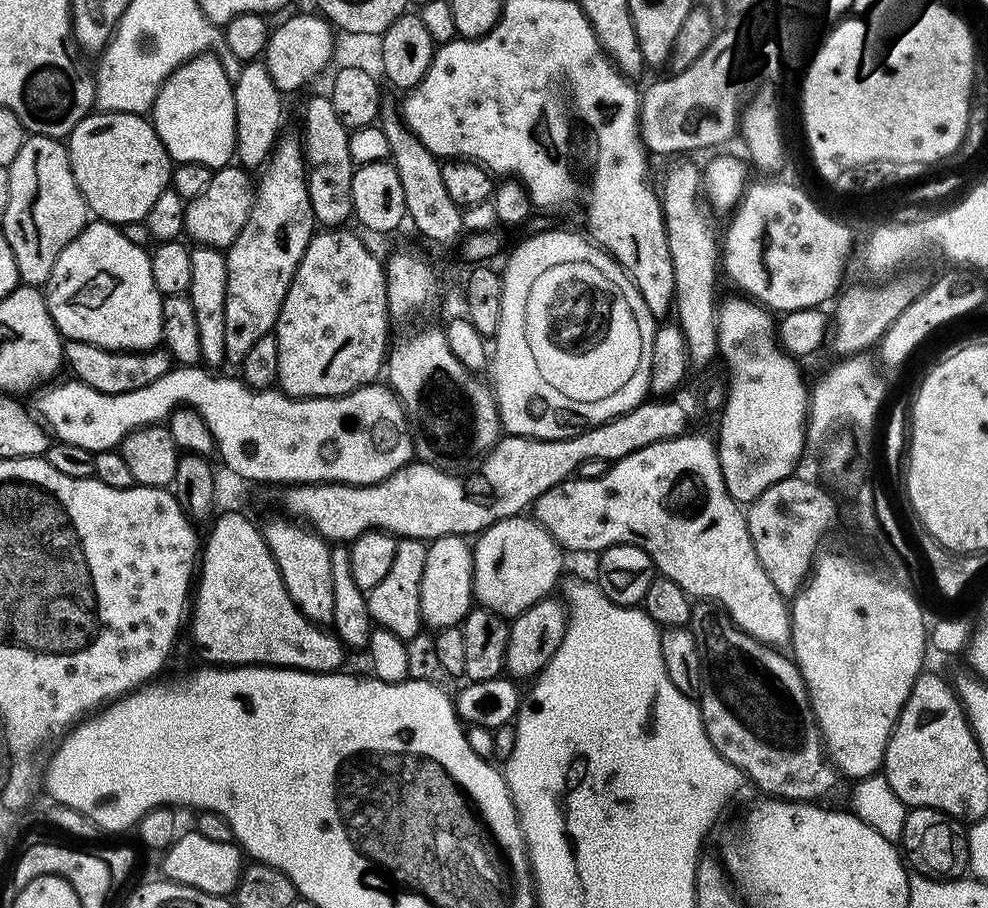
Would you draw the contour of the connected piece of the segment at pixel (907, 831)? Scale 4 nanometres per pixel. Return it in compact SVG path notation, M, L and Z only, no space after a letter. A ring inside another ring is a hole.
M909 808L898 844L913 873L933 878L957 878L969 871L968 828L956 817L937 808Z

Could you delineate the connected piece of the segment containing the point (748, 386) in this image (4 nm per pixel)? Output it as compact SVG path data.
M736 298L740 300L728 300L719 305L718 308L718 315L716 318L716 325L718 326L718 342L720 343L720 351L718 353L719 359L722 361L724 359L724 364L728 367L728 392L726 388L726 395L723 397L722 400L722 413L724 412L724 417L720 420L720 436L718 435L718 451L720 453L720 465L722 466L722 474L724 475L724 481L726 482L726 490L731 494L731 496L736 499L737 504L741 506L747 506L749 504L753 504L756 499L759 498L763 492L770 486L774 486L774 482L782 482L788 476L793 475L797 471L796 463L800 460L800 455L803 454L804 448L806 449L806 439L805 439L805 424L808 421L808 403L809 403L809 395L810 395L810 388L809 385L804 385L804 376L800 373L800 368L795 359L793 357L785 354L781 349L778 347L778 324L777 321L774 319L773 313L769 312L767 308L747 299L747 298Z

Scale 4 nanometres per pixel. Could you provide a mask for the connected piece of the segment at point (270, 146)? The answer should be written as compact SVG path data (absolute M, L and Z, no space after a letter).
M248 62L240 73L235 73L232 89L234 90L234 114L236 115L236 154L239 167L245 170L263 169L268 163L281 135L280 127L284 124L285 97L274 86L270 74L263 62Z

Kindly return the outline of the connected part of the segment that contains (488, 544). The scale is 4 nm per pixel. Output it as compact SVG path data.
M520 516L499 520L479 533L472 549L472 590L475 601L490 612L515 618L549 595L548 587L559 581L562 549L539 524L528 524Z

